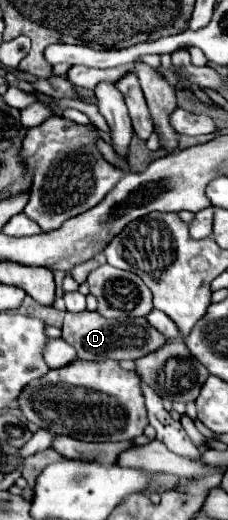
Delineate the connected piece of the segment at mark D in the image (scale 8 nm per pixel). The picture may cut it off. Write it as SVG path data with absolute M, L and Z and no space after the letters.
M67 312L63 324L63 340L73 344L81 360L137 360L167 344L167 336L155 330L145 318L107 320L99 312Z

